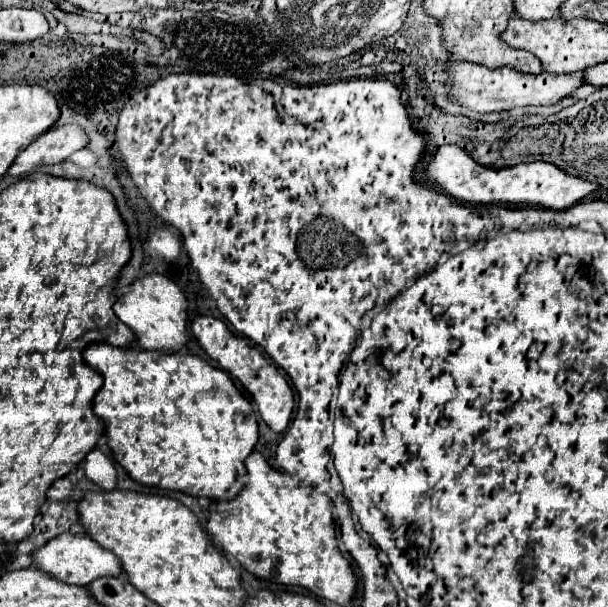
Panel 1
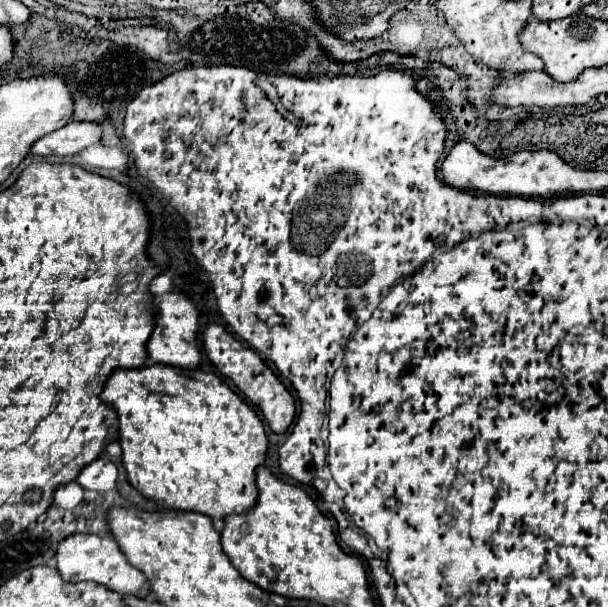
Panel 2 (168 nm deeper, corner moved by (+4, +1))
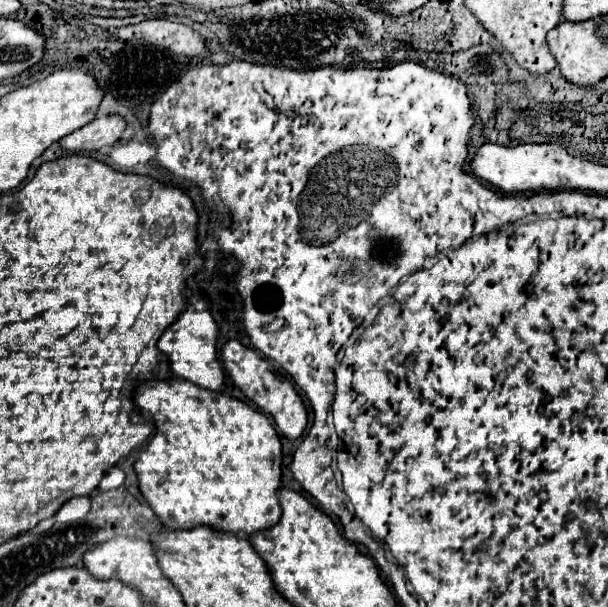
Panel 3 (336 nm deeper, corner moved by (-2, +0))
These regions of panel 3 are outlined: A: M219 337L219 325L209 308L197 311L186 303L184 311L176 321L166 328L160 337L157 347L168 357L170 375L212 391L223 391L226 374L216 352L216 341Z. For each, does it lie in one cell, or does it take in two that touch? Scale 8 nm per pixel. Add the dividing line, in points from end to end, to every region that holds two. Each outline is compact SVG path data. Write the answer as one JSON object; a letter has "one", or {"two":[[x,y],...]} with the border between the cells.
{"A":"one"}

